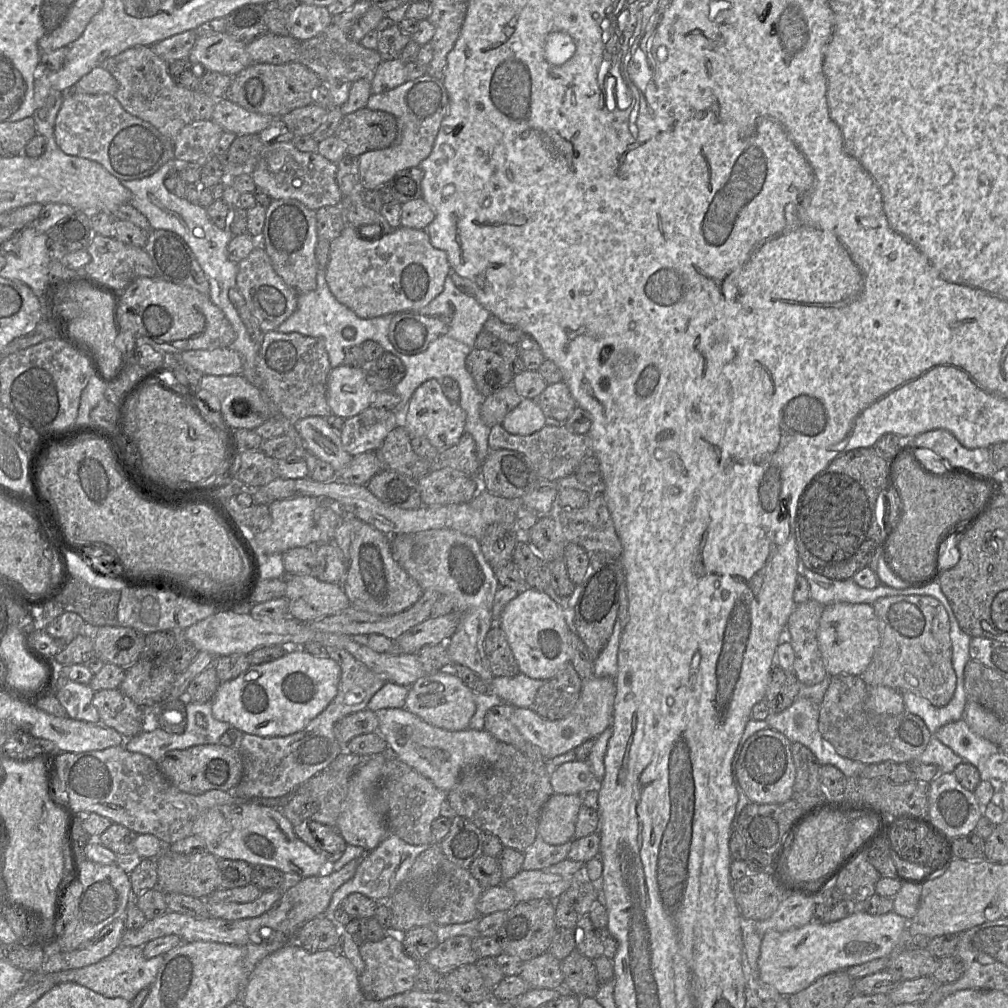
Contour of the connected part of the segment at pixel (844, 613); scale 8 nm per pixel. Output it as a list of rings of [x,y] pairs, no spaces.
[[[868,603],[825,605],[817,629],[817,642],[827,675],[861,676],[880,644],[879,621]]]

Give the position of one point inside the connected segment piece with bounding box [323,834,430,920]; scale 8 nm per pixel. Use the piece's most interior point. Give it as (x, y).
(381, 871)

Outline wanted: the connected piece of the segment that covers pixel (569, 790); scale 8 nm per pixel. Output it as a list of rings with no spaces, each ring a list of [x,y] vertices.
[[[569,761],[551,771],[554,793],[580,795],[597,785],[597,779],[587,761]]]

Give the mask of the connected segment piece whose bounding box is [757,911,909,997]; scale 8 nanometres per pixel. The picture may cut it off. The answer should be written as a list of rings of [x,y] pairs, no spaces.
[[[855,911],[834,922],[811,921],[787,931],[765,932],[761,935],[758,979],[763,985],[773,987],[780,995],[789,997],[826,974],[893,955],[908,923],[893,911],[882,915]]]

